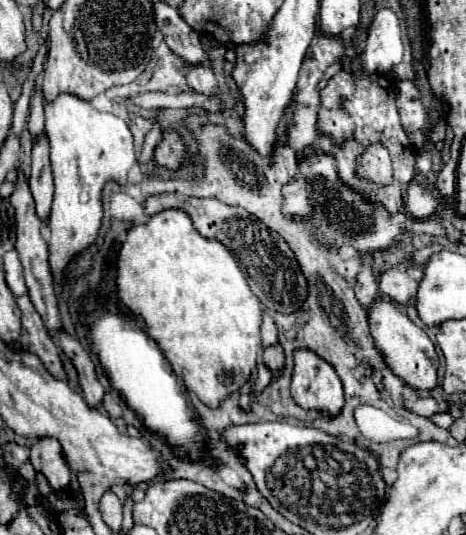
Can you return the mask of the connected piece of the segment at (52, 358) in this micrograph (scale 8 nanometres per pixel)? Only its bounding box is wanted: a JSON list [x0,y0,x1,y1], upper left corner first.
[19,295,67,381]

